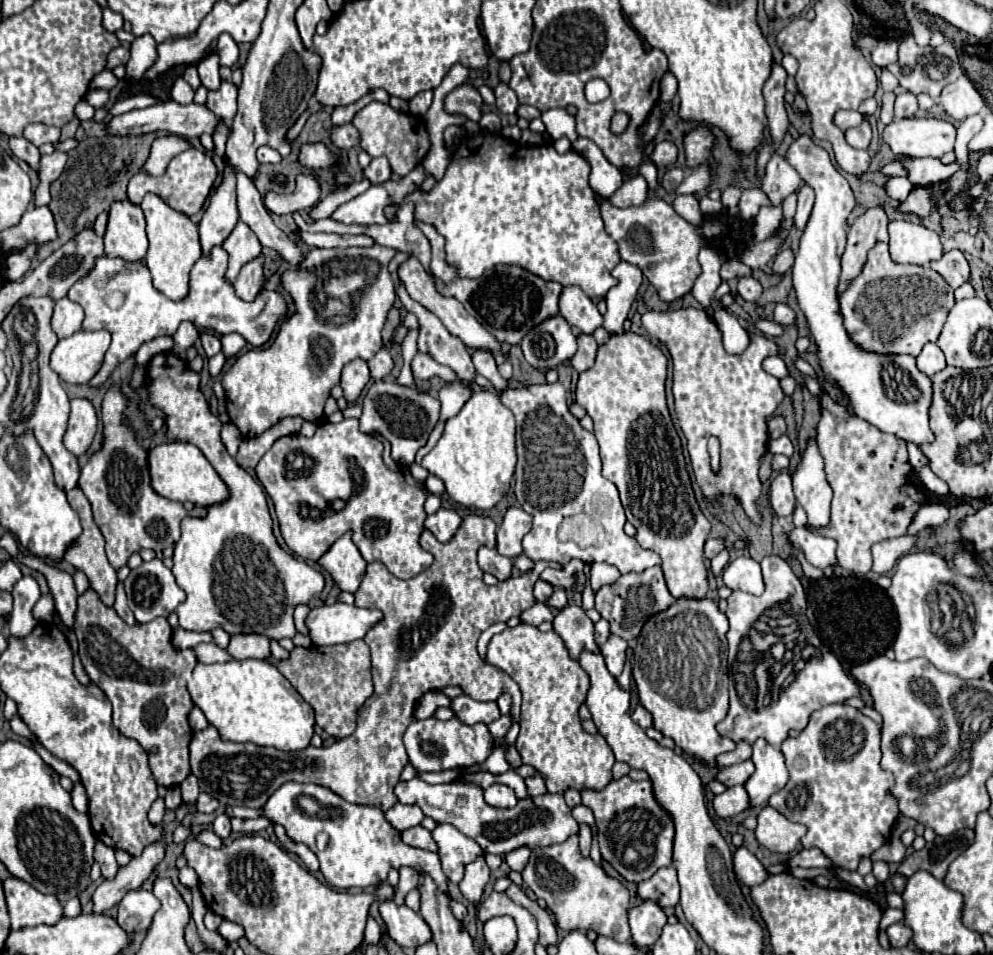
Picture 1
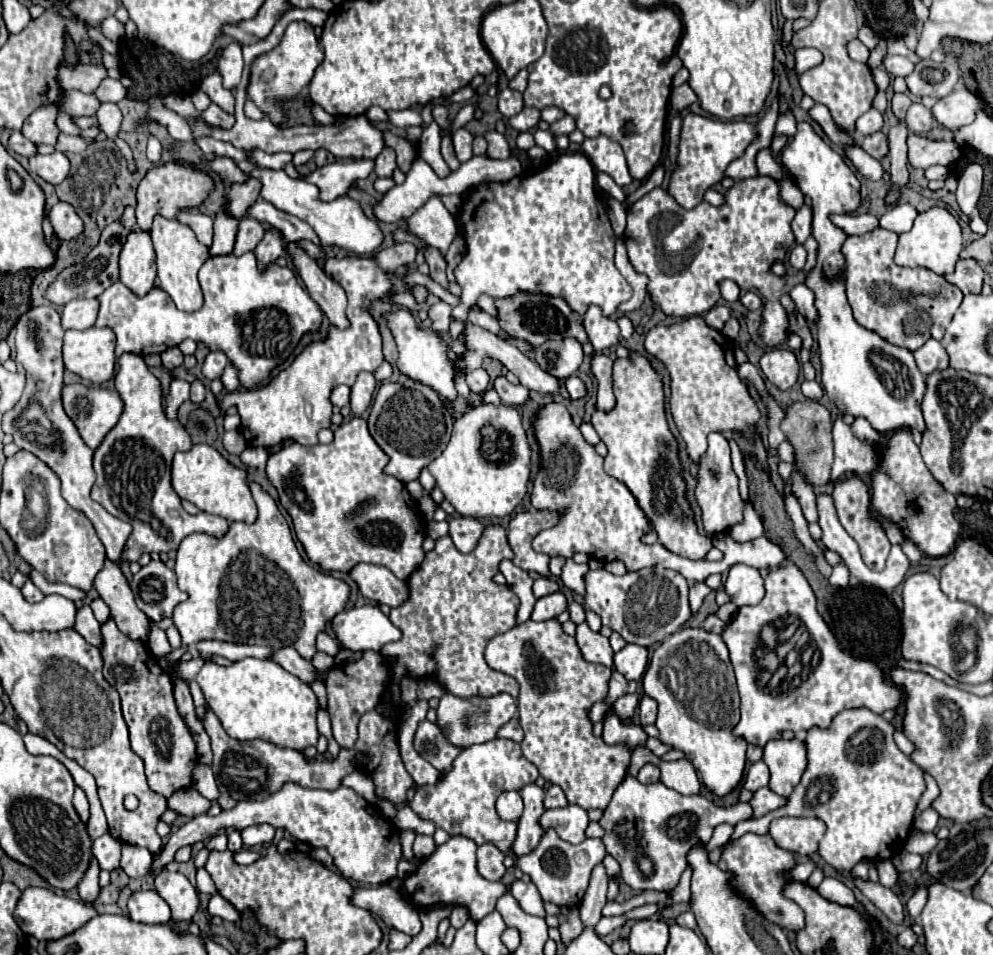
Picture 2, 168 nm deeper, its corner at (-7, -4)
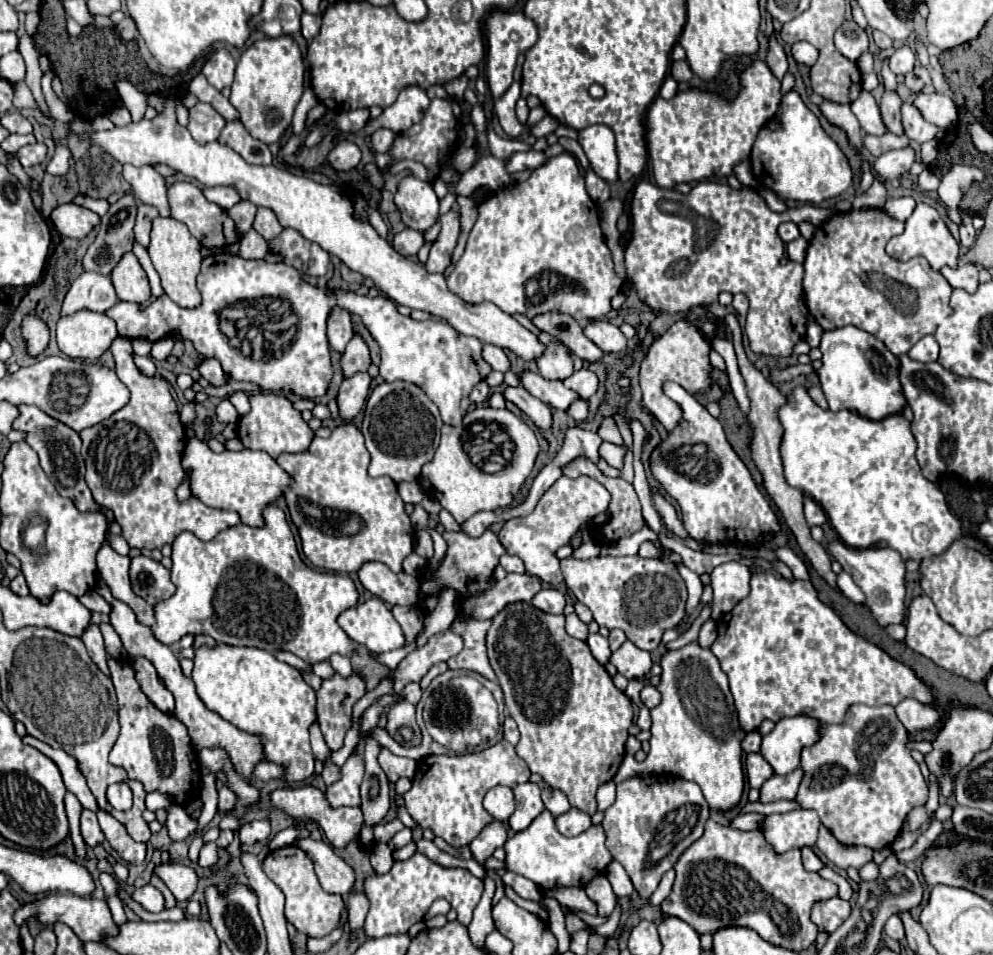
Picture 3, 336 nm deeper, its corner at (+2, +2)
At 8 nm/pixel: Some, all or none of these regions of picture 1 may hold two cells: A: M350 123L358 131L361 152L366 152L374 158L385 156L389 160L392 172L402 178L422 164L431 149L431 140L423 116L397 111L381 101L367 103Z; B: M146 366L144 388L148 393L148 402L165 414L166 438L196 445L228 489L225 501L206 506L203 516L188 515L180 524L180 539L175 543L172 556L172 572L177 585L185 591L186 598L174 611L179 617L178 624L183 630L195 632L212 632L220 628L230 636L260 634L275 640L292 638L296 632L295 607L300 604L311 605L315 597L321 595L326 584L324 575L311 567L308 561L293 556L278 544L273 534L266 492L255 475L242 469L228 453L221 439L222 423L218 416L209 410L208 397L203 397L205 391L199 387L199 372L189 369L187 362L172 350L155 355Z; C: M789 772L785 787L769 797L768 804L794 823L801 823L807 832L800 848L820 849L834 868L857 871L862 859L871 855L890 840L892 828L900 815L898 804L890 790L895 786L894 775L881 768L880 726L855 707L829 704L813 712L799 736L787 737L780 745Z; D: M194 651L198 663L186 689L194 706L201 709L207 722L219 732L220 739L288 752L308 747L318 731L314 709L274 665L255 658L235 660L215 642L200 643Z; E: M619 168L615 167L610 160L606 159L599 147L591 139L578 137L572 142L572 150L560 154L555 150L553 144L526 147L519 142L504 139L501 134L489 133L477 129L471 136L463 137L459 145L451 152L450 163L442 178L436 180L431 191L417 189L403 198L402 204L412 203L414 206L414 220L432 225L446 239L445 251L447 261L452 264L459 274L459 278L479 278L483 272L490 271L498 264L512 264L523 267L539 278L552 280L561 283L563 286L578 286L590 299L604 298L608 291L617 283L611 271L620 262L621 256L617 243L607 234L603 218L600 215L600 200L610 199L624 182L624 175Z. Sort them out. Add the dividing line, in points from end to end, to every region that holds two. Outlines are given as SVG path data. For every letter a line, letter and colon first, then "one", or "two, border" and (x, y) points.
A: one
B: one
C: one
D: two, border (232, 659), (222, 663), (198, 662)
E: two, border (572, 150), (578, 152), (588, 162), (589, 175), (587, 182), (590, 189), (600, 199)

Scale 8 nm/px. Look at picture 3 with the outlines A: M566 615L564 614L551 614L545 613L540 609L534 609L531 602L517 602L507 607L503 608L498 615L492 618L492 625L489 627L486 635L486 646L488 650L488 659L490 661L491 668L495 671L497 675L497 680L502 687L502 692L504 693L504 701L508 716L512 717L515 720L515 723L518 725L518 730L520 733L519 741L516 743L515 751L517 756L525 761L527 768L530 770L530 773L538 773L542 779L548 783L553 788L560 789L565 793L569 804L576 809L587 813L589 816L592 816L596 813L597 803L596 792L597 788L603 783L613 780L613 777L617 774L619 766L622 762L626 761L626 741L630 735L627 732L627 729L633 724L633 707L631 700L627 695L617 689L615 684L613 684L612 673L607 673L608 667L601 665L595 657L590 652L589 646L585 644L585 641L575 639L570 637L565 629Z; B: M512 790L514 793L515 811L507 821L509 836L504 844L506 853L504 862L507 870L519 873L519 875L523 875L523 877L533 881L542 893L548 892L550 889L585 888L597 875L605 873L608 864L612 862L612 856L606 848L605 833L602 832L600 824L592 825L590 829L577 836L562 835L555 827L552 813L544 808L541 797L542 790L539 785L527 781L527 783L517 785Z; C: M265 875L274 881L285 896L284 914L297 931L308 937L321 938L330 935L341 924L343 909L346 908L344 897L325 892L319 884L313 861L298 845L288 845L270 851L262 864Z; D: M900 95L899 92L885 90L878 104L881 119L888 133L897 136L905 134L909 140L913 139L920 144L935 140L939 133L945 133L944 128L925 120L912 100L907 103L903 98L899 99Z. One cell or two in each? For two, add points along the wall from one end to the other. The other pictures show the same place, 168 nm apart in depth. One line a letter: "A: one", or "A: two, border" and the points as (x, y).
A: one
B: two, border (544, 808), (527, 828), (509, 833)
C: one
D: two, border (903, 99), (899, 111), (904, 133)

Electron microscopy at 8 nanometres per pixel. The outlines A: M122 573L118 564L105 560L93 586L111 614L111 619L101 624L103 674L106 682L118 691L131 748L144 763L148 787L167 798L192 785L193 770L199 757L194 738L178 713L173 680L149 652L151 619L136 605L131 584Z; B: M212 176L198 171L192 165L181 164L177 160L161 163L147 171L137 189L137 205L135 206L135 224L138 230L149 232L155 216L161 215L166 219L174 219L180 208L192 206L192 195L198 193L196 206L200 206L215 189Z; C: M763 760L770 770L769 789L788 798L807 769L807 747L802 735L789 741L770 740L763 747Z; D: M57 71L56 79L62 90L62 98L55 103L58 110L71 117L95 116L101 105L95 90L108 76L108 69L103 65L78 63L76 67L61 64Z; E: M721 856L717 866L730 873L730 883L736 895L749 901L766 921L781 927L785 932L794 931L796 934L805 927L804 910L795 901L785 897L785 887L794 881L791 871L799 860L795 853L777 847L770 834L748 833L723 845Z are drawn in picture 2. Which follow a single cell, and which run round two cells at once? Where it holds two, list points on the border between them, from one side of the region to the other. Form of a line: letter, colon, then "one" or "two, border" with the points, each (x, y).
A: two, border (111, 619), (115, 626), (124, 634), (130, 638), (139, 639), (147, 645)
B: one
C: one
D: two, border (62, 91), (75, 88), (94, 94)
E: one

